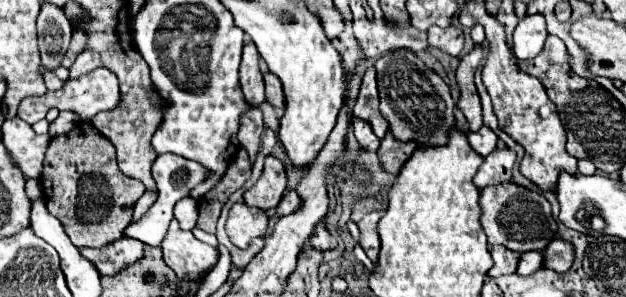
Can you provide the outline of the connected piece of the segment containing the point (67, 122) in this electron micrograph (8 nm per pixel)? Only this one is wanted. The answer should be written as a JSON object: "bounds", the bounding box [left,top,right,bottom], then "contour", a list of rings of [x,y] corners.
{"bounds":[48,112,80,138],"contour":[[[60,112],[60,116],[50,124],[48,134],[52,138],[58,136],[58,134],[64,134],[64,132],[68,132],[68,128],[74,128],[74,124],[78,124],[78,122],[80,120],[78,120],[76,114],[72,114],[72,112]]]}

